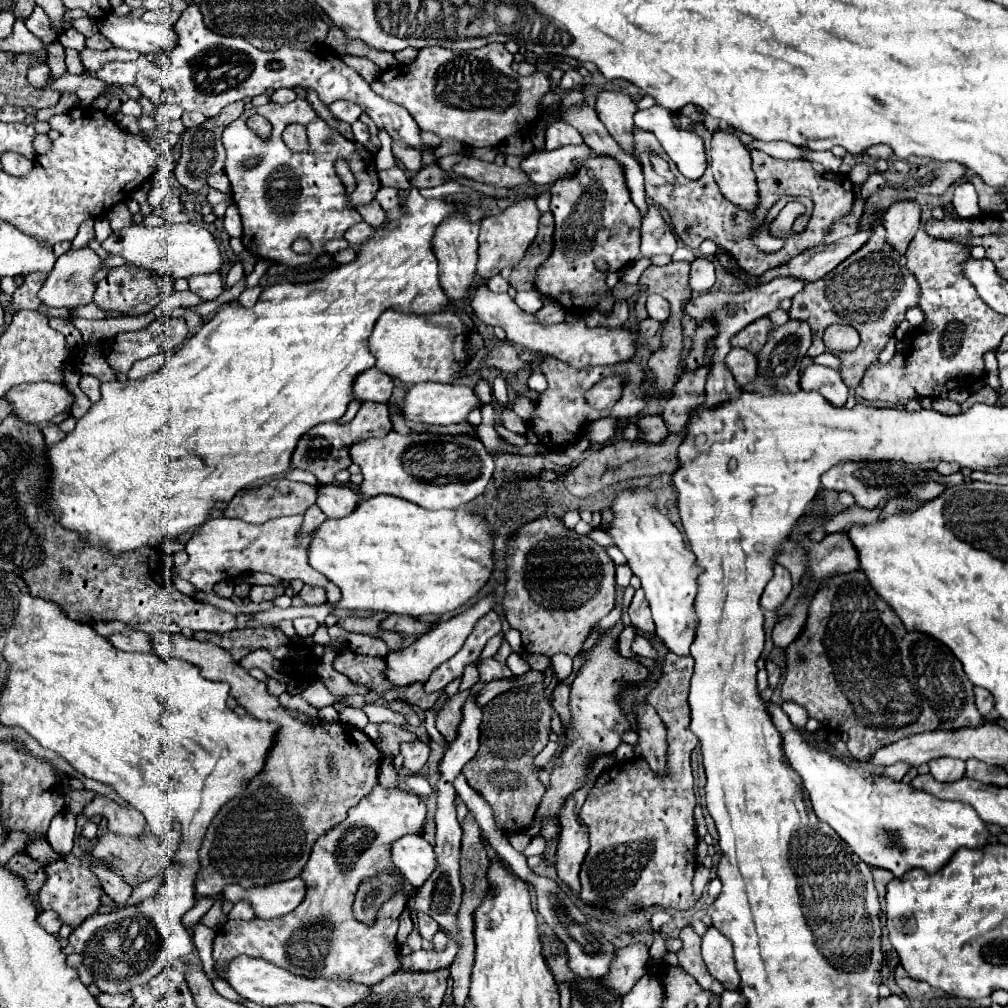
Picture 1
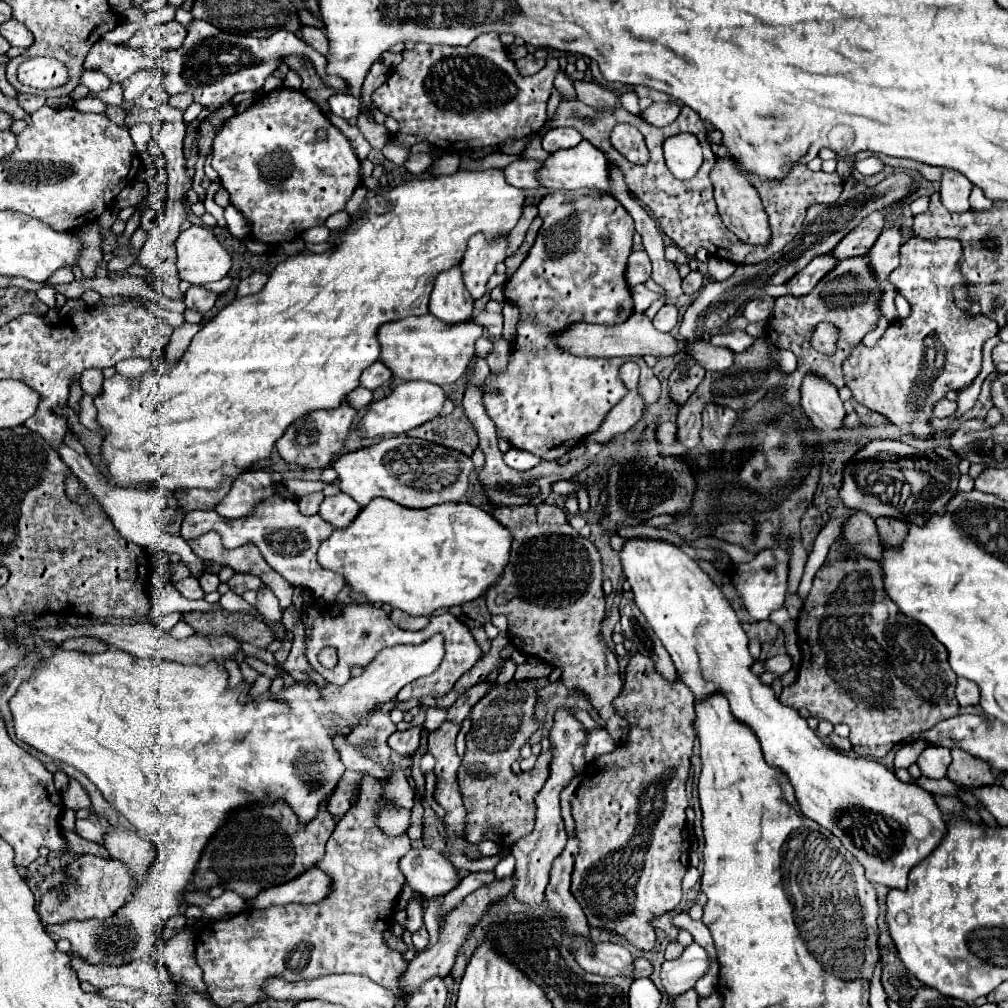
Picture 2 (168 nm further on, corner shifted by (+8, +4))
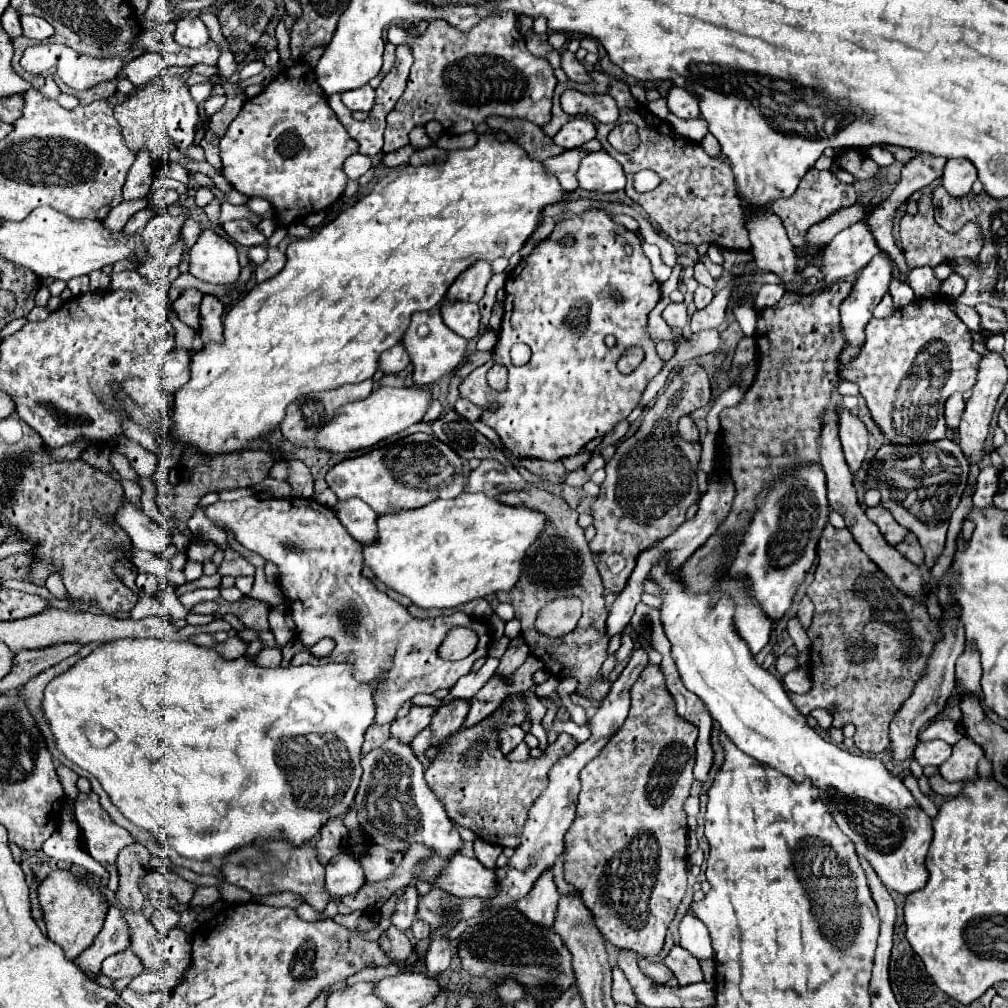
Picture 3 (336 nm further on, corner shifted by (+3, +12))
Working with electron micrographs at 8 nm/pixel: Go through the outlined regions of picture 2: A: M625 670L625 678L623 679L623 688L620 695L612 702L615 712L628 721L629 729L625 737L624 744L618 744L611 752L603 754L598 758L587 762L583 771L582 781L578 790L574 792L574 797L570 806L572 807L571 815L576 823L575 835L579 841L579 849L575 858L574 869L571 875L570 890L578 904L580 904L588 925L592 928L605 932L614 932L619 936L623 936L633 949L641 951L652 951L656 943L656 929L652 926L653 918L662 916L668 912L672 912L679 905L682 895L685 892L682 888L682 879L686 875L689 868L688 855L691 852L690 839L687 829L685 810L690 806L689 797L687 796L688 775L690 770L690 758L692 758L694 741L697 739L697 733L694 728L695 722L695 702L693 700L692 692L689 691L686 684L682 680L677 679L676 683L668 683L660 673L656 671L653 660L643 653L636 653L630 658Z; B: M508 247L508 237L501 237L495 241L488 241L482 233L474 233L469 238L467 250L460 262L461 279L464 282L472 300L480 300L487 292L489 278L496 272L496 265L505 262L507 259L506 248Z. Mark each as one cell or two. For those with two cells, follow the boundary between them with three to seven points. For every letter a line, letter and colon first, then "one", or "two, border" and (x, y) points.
A: one
B: one

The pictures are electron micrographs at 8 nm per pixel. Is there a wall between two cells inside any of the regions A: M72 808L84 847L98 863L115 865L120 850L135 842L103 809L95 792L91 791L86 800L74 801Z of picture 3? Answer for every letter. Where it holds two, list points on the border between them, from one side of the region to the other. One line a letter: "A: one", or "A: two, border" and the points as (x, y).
A: one

